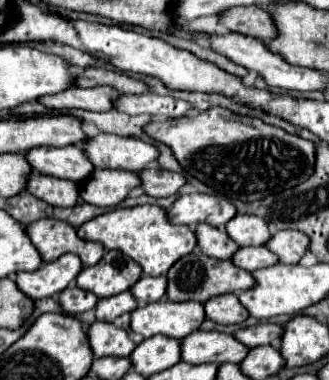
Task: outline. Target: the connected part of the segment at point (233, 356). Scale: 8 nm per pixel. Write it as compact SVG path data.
M194 331L190 337L182 339L182 361L200 363L242 363L248 355L248 347L236 337L218 331Z

